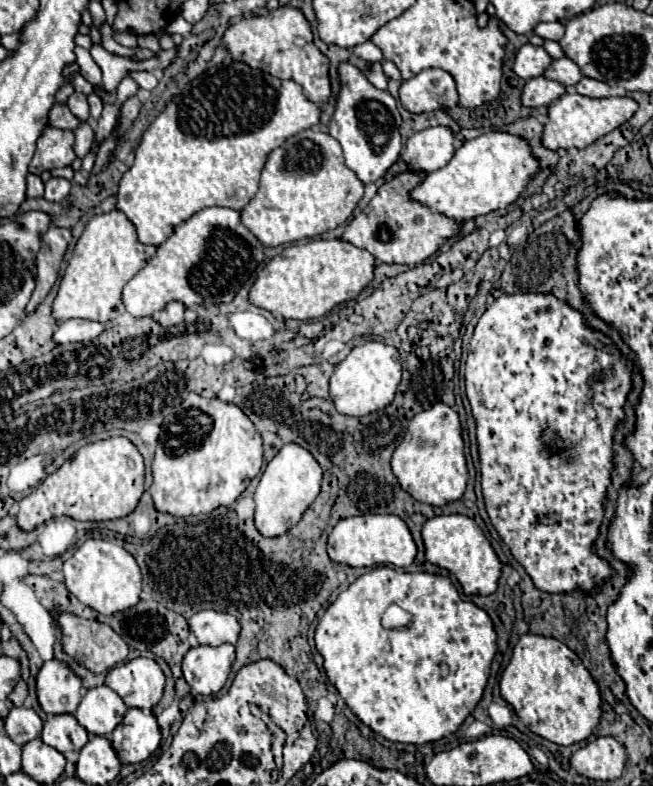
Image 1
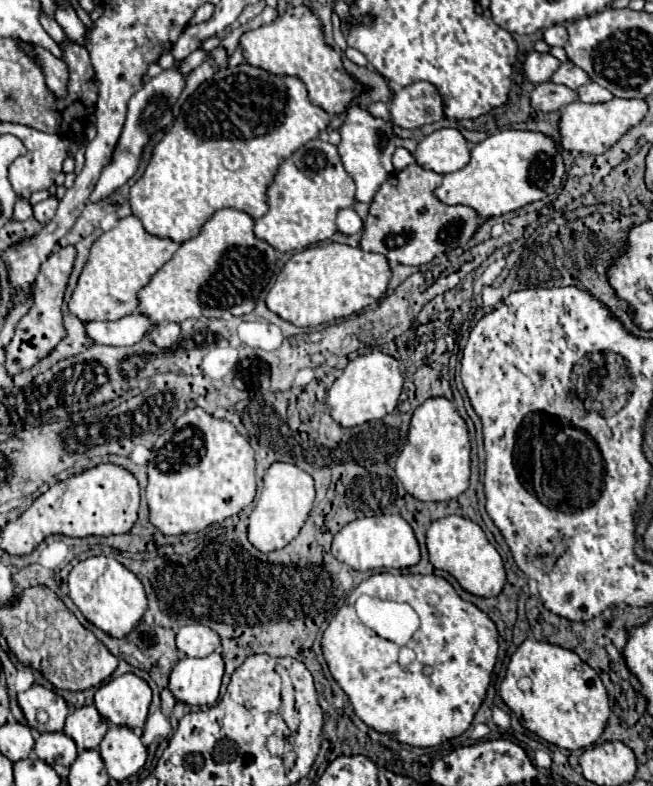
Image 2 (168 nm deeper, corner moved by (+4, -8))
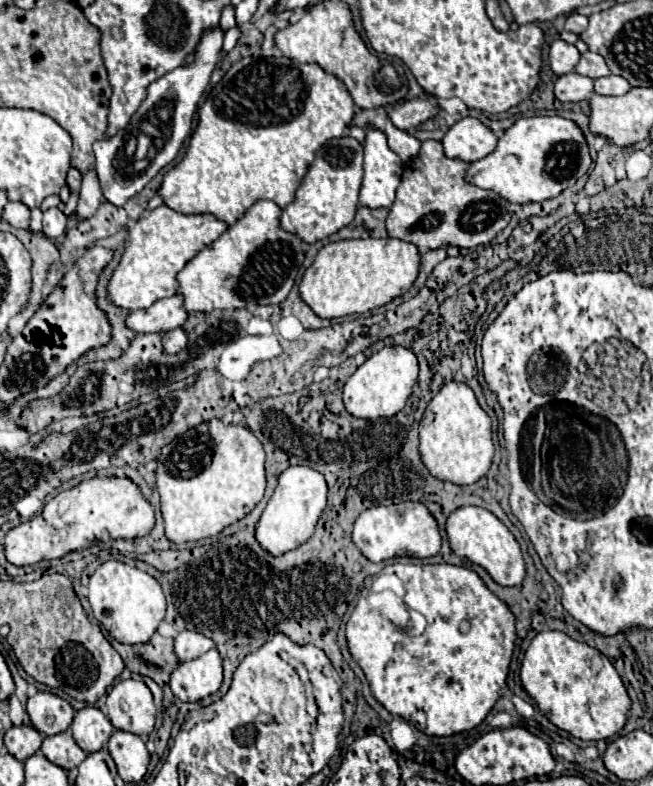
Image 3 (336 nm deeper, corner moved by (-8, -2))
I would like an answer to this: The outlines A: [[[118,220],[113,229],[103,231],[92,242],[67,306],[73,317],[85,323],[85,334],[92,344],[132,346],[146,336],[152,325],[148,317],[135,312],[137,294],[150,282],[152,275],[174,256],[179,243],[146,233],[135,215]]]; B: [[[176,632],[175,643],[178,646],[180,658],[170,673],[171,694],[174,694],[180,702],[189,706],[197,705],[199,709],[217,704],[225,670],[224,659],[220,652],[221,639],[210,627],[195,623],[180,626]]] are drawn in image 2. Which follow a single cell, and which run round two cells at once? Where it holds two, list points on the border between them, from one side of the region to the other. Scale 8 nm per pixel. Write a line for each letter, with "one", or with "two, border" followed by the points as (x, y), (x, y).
A: two, border (135, 312), (116, 320), (91, 320), (85, 324)
B: two, border (219, 651), (217, 650), (200, 657), (180, 655)

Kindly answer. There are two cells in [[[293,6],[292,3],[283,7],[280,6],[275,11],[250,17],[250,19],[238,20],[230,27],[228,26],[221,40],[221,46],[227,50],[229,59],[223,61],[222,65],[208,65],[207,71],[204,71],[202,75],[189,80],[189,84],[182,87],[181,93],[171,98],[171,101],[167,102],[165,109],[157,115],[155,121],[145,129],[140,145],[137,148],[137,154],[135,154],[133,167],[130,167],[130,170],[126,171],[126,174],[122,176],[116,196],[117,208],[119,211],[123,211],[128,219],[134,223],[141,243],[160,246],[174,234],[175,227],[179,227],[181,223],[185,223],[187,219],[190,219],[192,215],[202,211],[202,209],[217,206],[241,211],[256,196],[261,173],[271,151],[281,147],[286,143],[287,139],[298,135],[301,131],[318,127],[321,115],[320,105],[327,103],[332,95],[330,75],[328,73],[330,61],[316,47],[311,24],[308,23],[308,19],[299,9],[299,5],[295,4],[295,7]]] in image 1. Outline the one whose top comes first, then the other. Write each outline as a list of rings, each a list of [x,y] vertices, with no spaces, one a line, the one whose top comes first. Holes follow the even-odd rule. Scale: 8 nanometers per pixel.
[[[287,4],[283,7],[278,7],[275,11],[262,14],[260,16],[250,17],[250,19],[242,19],[234,22],[230,27],[228,26],[225,31],[221,46],[223,46],[229,55],[229,59],[243,61],[246,65],[253,69],[260,69],[266,73],[278,77],[282,80],[292,80],[304,89],[306,98],[314,103],[323,105],[327,103],[332,95],[332,87],[330,87],[330,75],[328,68],[330,61],[328,57],[316,47],[314,43],[314,34],[312,32],[311,24],[308,23],[308,19],[304,16],[302,10],[299,9],[299,5]]]
[[[227,59],[223,61],[222,65],[210,64],[207,68],[207,71],[204,71],[202,75],[189,80],[189,84],[182,87],[181,93],[171,98],[171,101],[167,102],[165,109],[157,115],[155,121],[145,129],[140,145],[137,148],[137,154],[135,154],[133,167],[130,167],[130,170],[126,171],[126,174],[122,176],[116,196],[117,208],[119,211],[123,211],[128,216],[128,219],[134,223],[138,232],[138,239],[141,243],[160,246],[174,234],[175,227],[179,227],[181,223],[185,223],[187,219],[190,219],[192,215],[202,211],[202,209],[217,206],[241,211],[256,196],[261,173],[271,151],[281,147],[281,145],[286,143],[287,139],[298,135],[301,131],[316,128],[319,125],[320,105],[306,98],[304,89],[300,84],[292,80],[278,79],[278,77],[273,77],[273,75],[260,69],[253,69],[246,65],[246,63],[243,63],[243,61]]]

